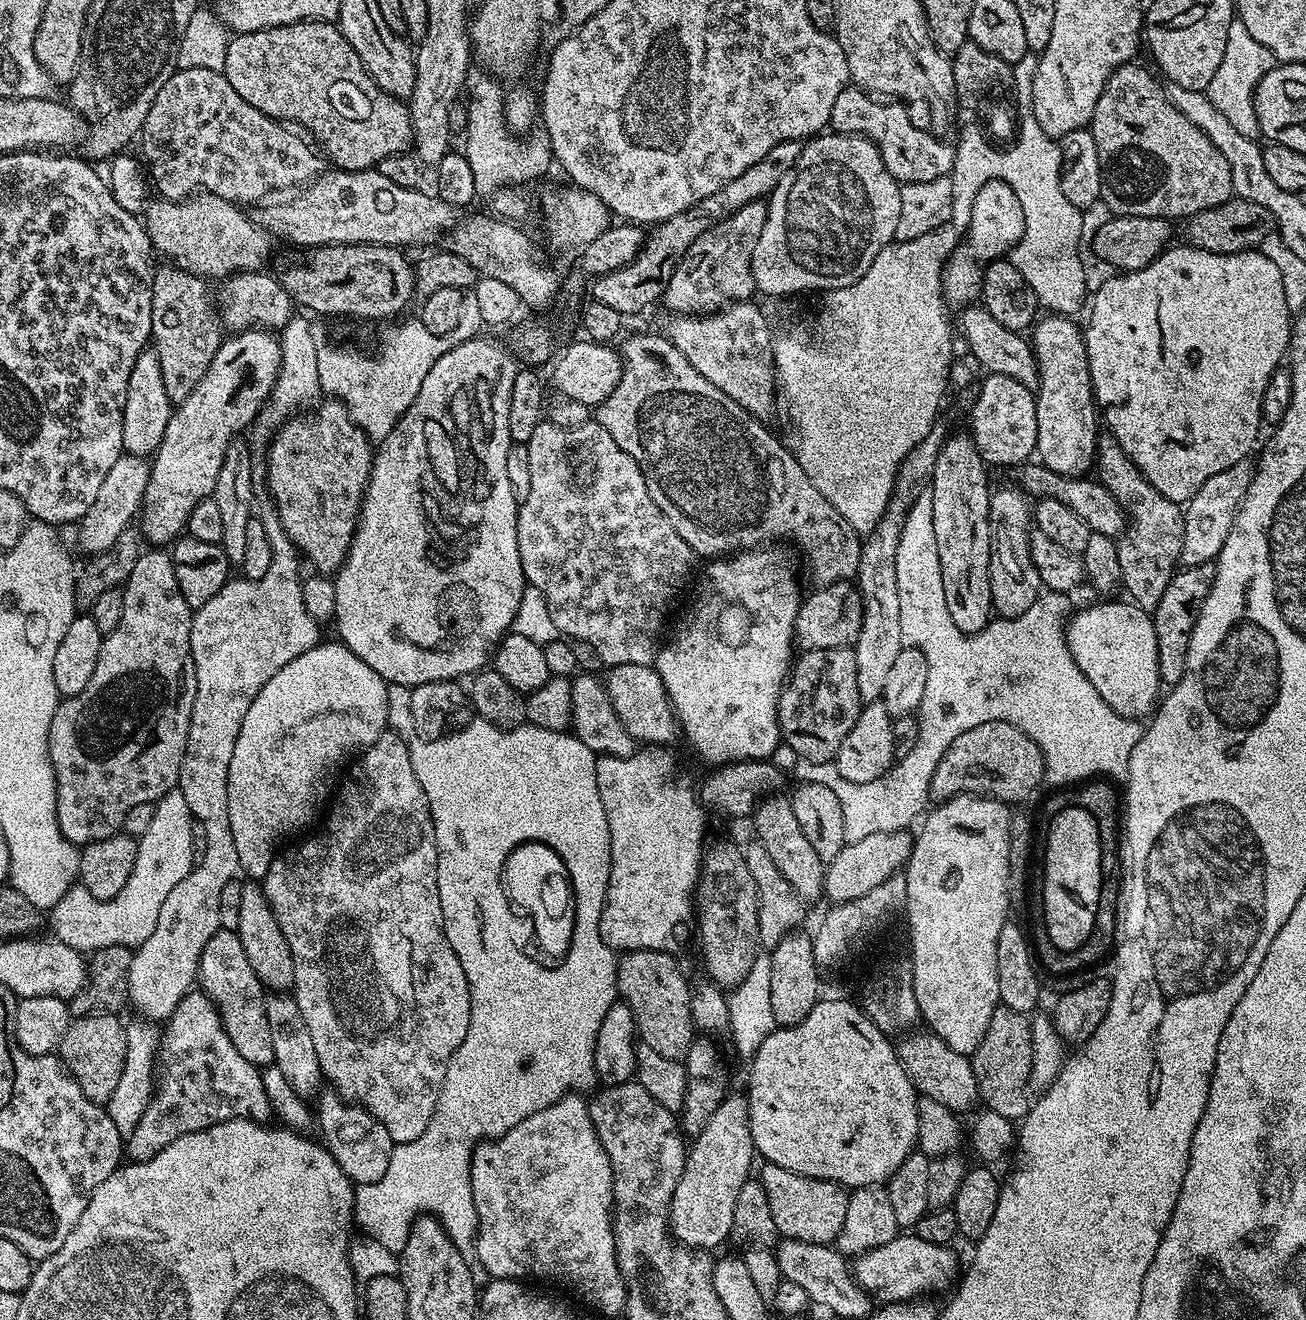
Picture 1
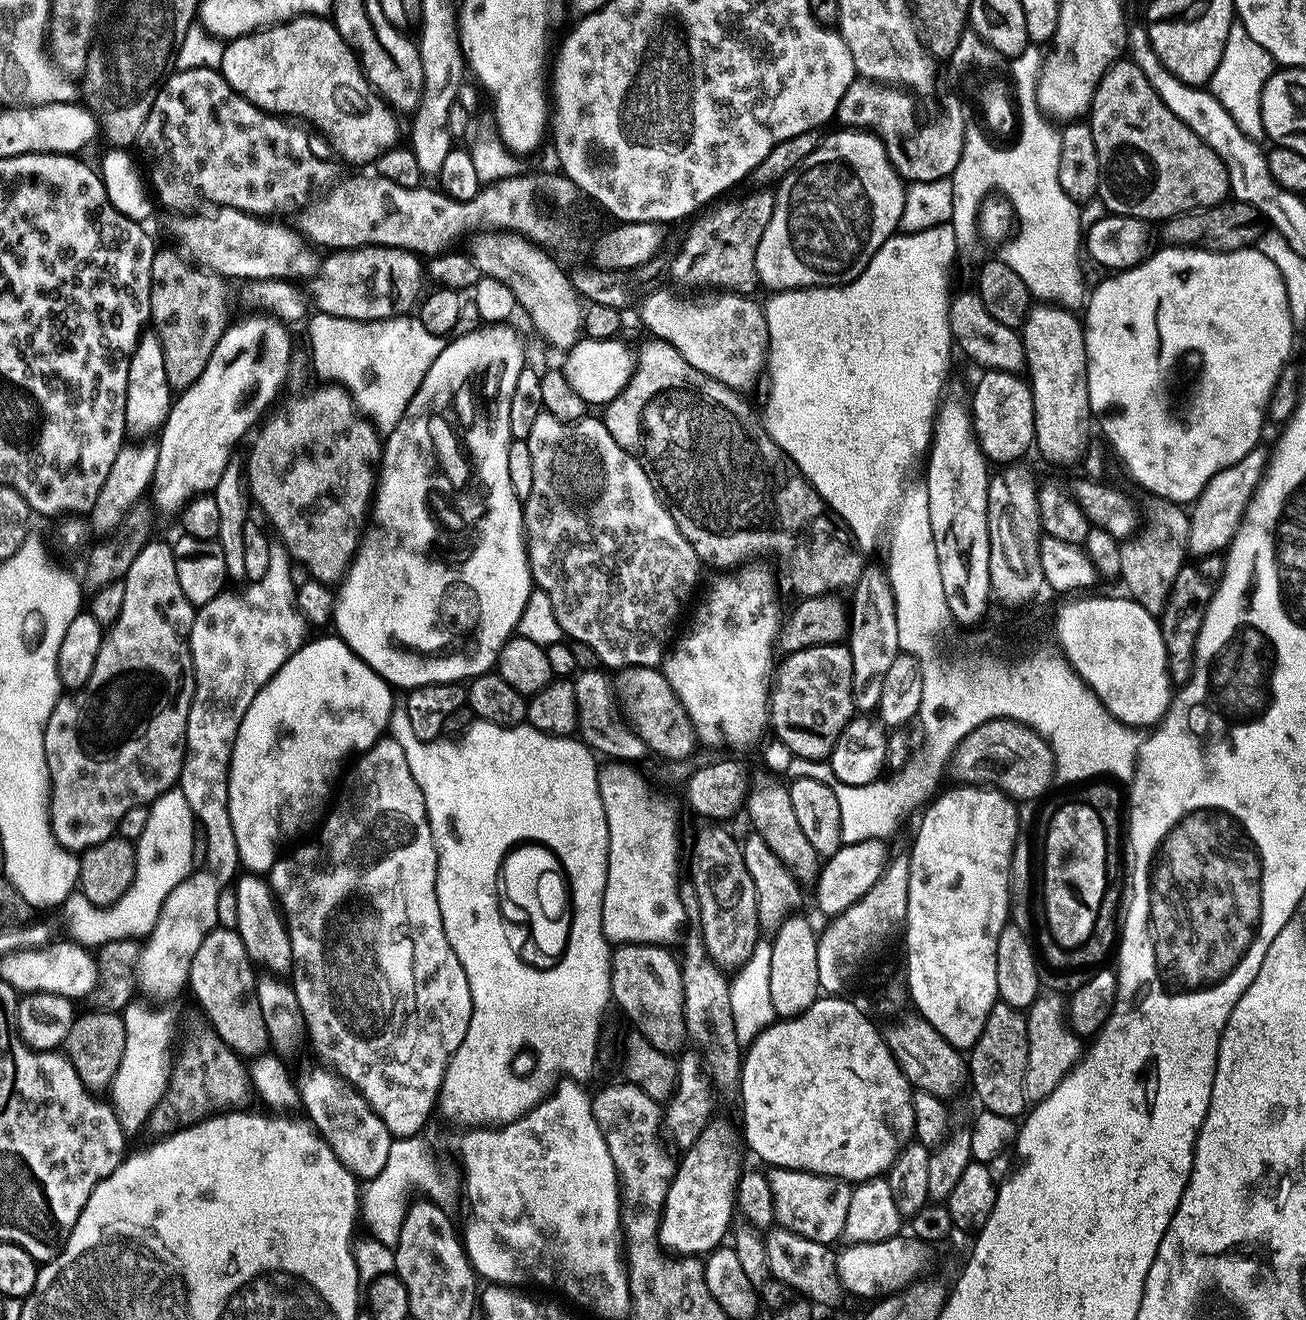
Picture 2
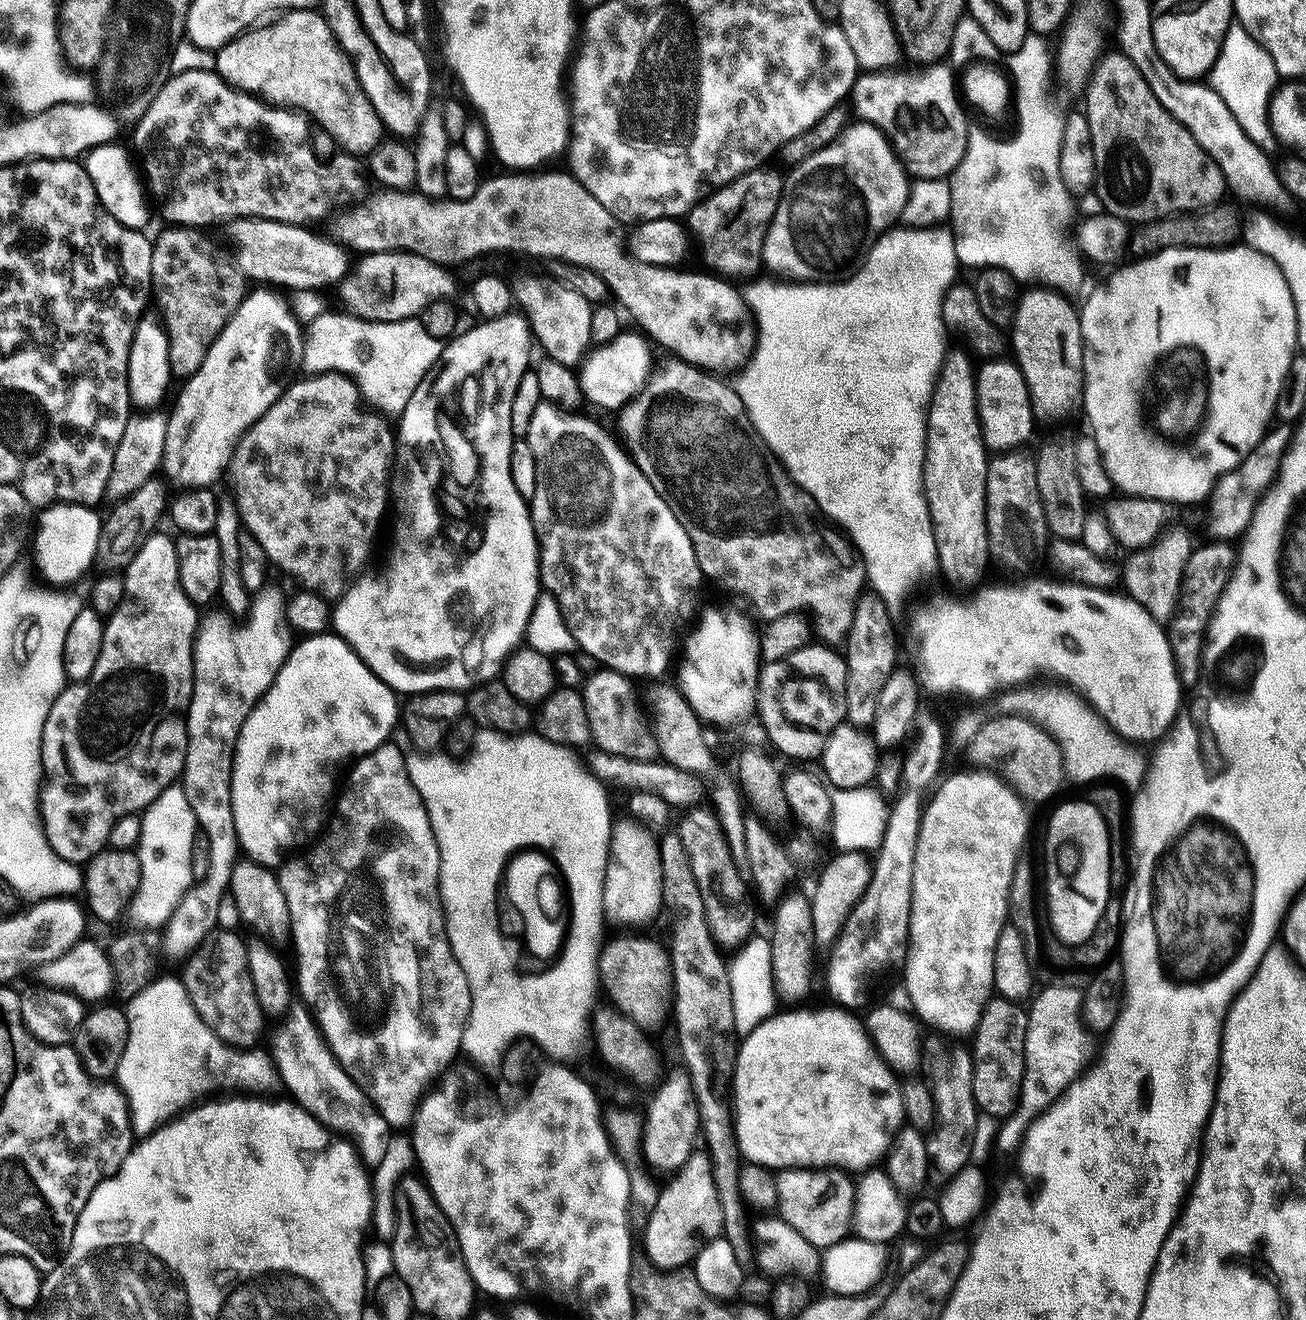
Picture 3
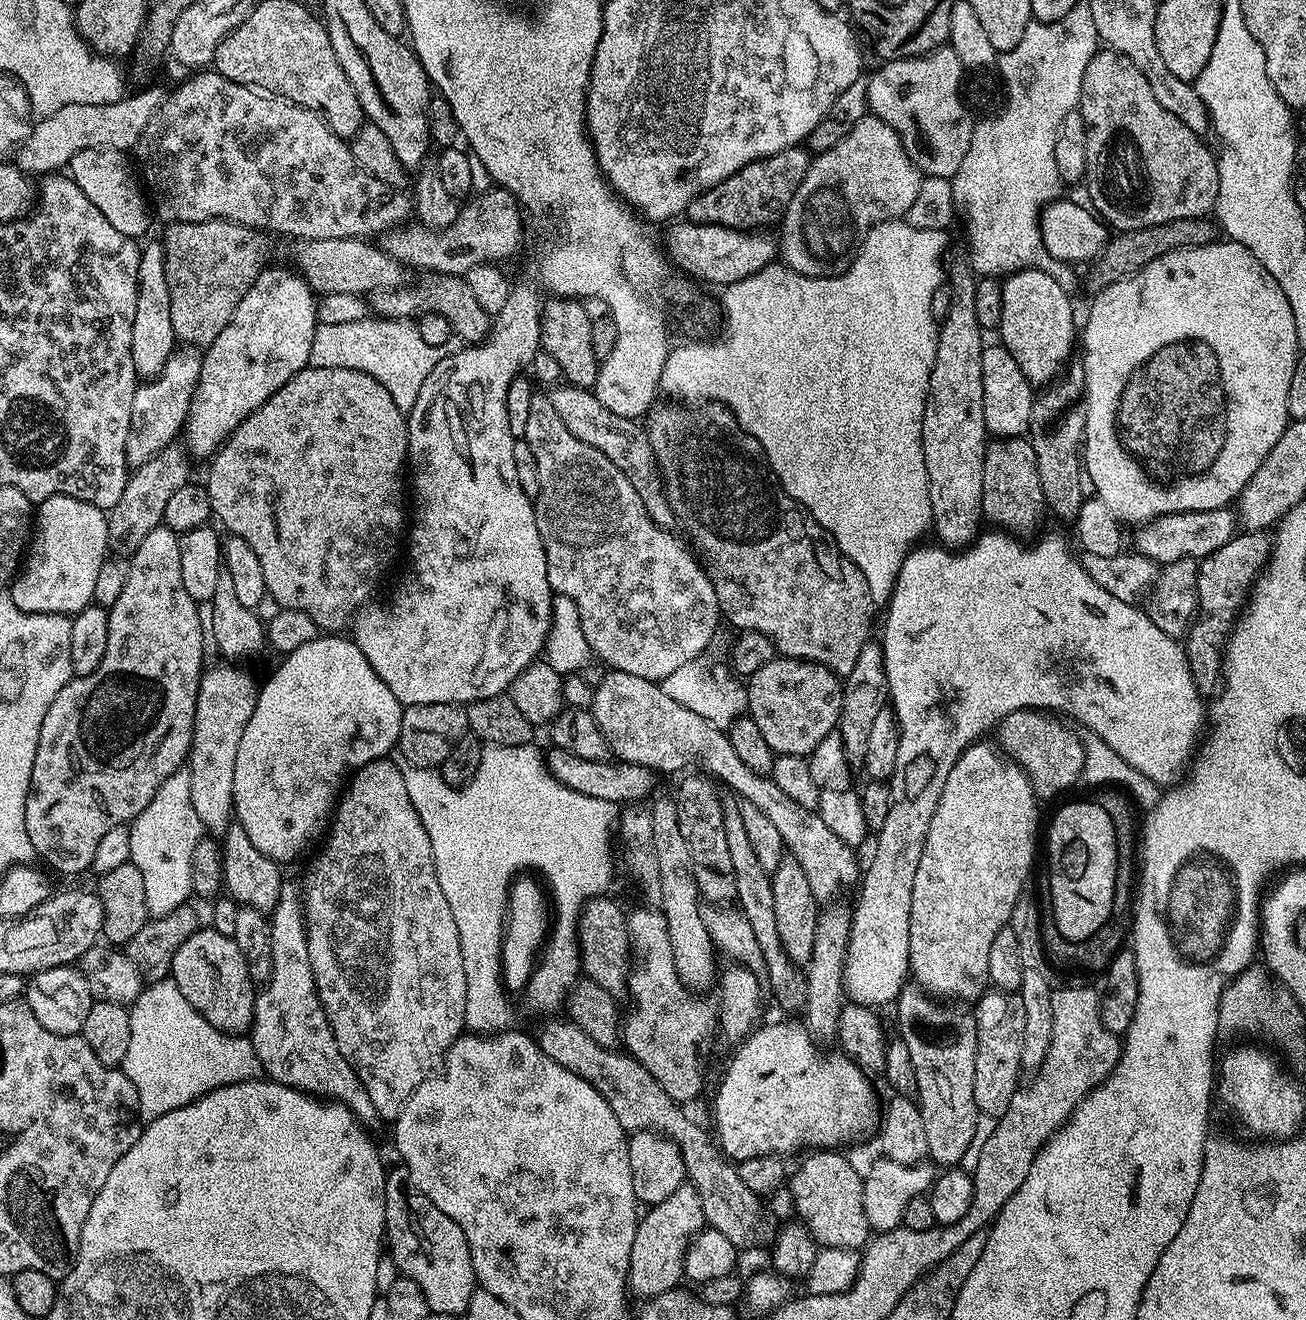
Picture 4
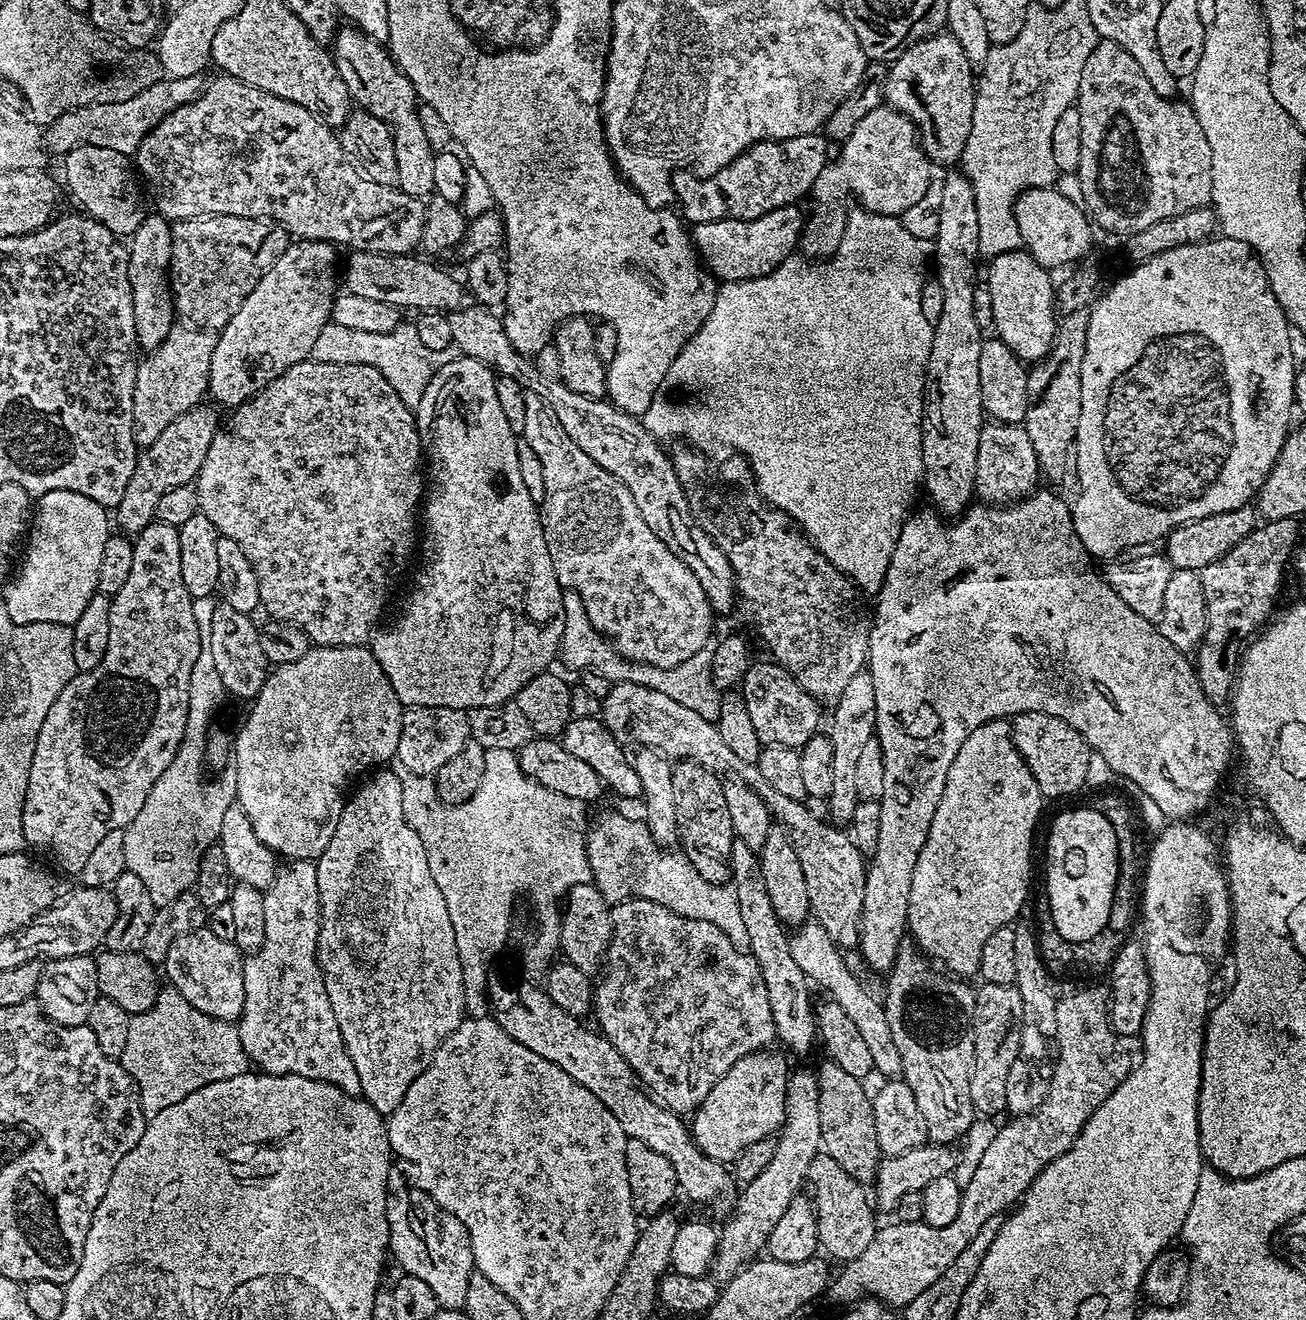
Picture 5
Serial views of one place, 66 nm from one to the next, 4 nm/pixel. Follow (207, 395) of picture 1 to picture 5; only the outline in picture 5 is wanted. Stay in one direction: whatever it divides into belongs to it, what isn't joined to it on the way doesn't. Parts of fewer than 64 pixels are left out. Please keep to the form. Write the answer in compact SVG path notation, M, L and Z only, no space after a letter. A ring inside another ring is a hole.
M297 239L289 243L288 249L280 255L278 262L256 283L254 290L242 302L238 314L220 329L216 336L214 358L210 358L207 395L213 396L228 410L246 403L251 396L256 396L274 378L278 378L295 364L309 359L314 350L314 341L322 334L331 318L331 306L334 299L332 292L332 267L336 264L337 249L321 240Z

